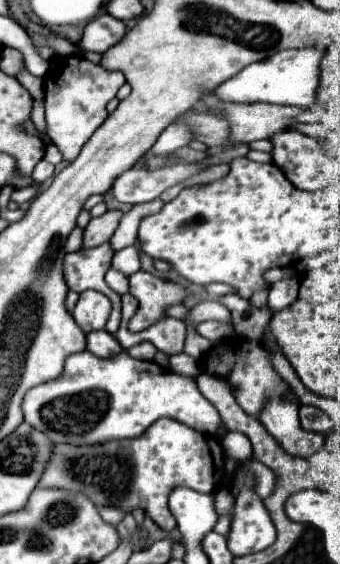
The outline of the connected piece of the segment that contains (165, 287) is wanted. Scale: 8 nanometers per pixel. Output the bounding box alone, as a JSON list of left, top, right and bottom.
[128,270,186,332]

